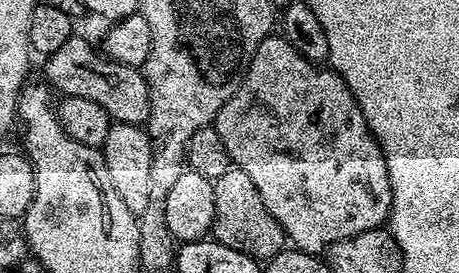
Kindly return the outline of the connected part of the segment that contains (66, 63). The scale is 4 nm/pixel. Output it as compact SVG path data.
M71 37L46 60L46 79L59 96L84 97L84 101L96 101L110 114L114 123L145 124L150 118L150 90L145 74L139 68L116 63L101 50L98 51L86 39Z

